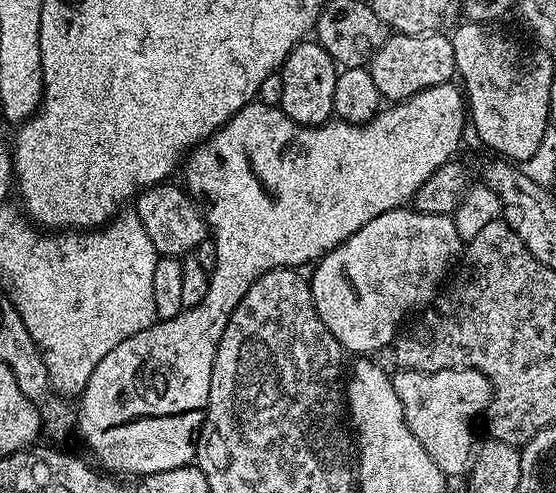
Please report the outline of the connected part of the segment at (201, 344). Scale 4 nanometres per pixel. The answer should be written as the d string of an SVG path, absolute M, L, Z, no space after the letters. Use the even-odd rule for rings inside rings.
M450 82L448 84L440 84L439 86L431 86L427 90L423 90L419 94L415 94L411 98L406 100L398 100L396 102L390 103L388 106L382 107L378 111L376 116L373 116L365 124L349 124L345 120L338 120L336 118L330 119L328 122L319 124L316 126L306 126L295 122L289 117L286 112L281 111L280 107L274 106L272 104L262 104L260 102L254 102L243 106L243 110L239 110L234 116L231 117L227 123L225 123L218 132L212 132L208 140L201 141L196 148L192 149L186 155L183 161L183 172L185 168L185 181L183 181L183 187L186 192L192 196L193 201L197 204L197 207L201 209L201 215L205 217L205 227L207 229L208 235L211 237L215 244L216 261L215 268L213 272L209 274L209 285L207 286L207 294L203 294L203 302L201 304L196 304L193 308L182 308L180 314L175 318L170 320L157 320L151 326L147 326L147 330L139 330L139 334L131 334L131 338L123 338L123 342L119 342L119 346L115 346L110 352L103 357L103 362L99 362L95 370L92 371L91 376L87 380L86 388L82 390L79 395L79 402L75 408L75 432L79 437L81 435L81 440L86 444L87 447L93 451L93 456L98 460L96 463L100 465L102 469L108 470L113 474L121 474L117 472L137 472L138 477L142 476L152 476L155 472L170 472L176 468L184 468L186 466L192 465L194 463L197 454L197 445L195 443L195 437L198 435L199 429L201 427L201 422L203 419L203 413L205 407L207 406L207 398L211 394L211 370L213 369L213 363L215 362L215 350L219 346L219 338L223 338L223 330L227 330L227 322L231 318L231 314L235 310L235 306L239 304L243 298L243 294L247 294L247 290L251 290L251 286L256 282L263 274L267 274L271 270L276 268L291 268L294 270L300 269L302 266L300 264L312 265L314 262L321 259L321 257L327 255L333 248L337 248L344 242L347 238L351 238L351 234L355 234L363 226L367 226L367 222L371 222L371 218L379 218L379 214L387 214L391 210L396 208L406 207L412 201L413 195L419 190L419 186L423 186L423 182L427 182L427 178L431 178L431 174L435 174L435 170L439 170L439 166L443 166L448 160L454 159L458 155L457 147L461 144L461 135L464 134L465 128L467 132L467 100L463 95L462 89L460 87L456 88L456 83Z

